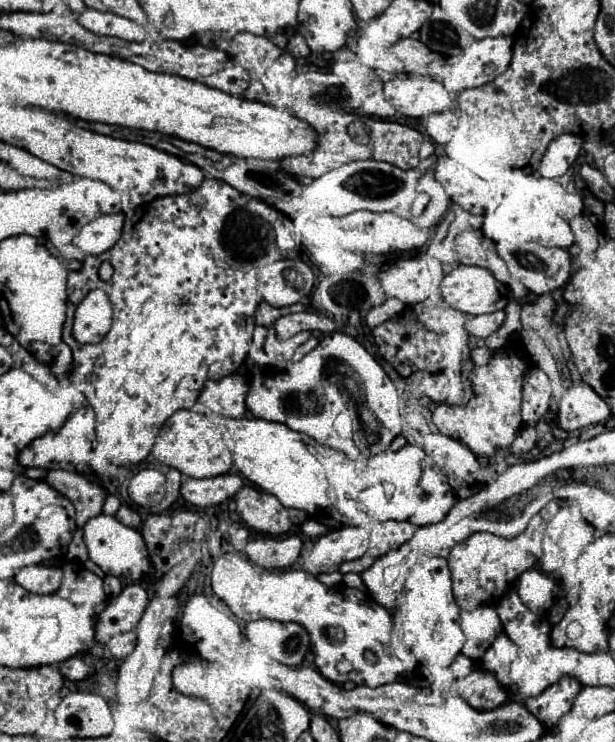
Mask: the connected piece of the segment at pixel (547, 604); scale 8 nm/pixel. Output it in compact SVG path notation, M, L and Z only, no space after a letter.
M528 569L520 575L520 579L516 583L516 591L518 591L520 599L534 613L542 613L542 611L552 609L552 605L556 601L558 585L550 575L542 573L538 569Z

